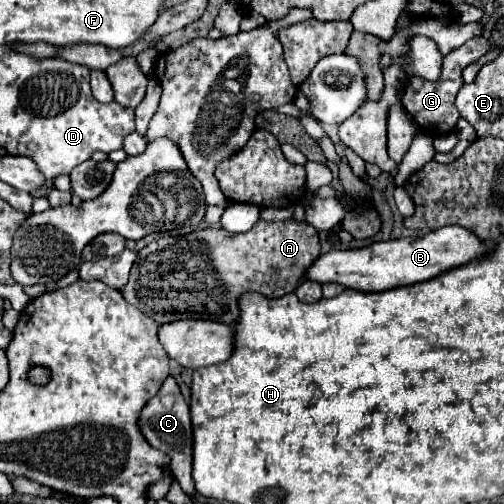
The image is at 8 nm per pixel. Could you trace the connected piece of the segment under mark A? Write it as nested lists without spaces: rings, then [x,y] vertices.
[[[259,219],[245,233],[227,233],[225,229],[205,227],[197,229],[183,237],[163,235],[151,241],[139,251],[139,259],[131,267],[131,277],[125,289],[121,291],[127,303],[149,315],[159,325],[173,323],[179,319],[209,319],[235,325],[239,317],[239,299],[247,291],[259,293],[267,299],[279,299],[287,293],[293,293],[303,279],[303,273],[311,261],[319,257],[319,237],[315,227],[307,221],[287,219],[277,223],[267,223]]]

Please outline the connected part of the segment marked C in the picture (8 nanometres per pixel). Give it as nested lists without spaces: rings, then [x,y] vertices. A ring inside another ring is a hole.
[[[167,377],[163,387],[159,389],[159,395],[155,395],[155,399],[151,399],[147,403],[147,407],[141,411],[139,417],[139,425],[141,431],[145,435],[145,439],[159,451],[167,453],[171,457],[171,471],[175,475],[175,479],[181,483],[181,489],[187,495],[193,495],[195,485],[193,485],[193,477],[191,477],[191,455],[193,455],[193,429],[191,429],[191,415],[189,415],[189,405],[185,403],[179,385],[173,377]]]

